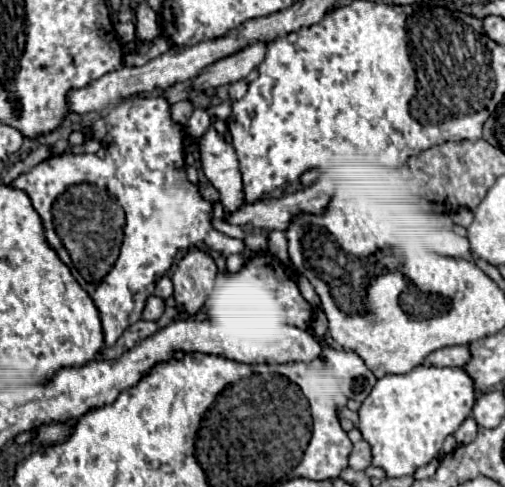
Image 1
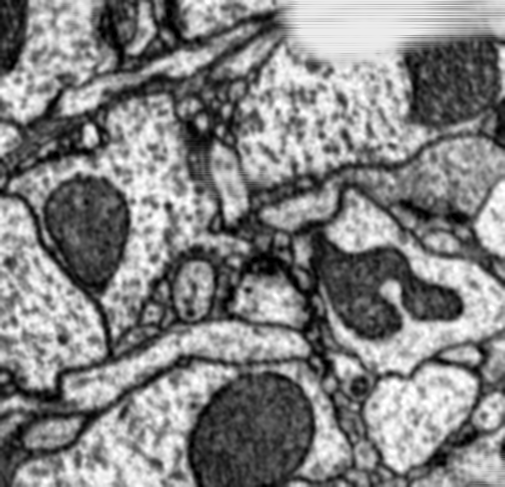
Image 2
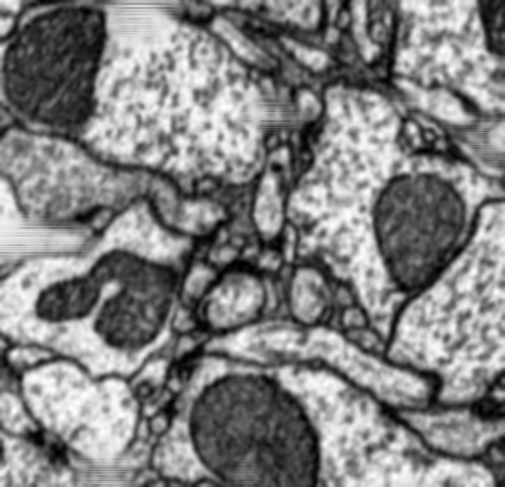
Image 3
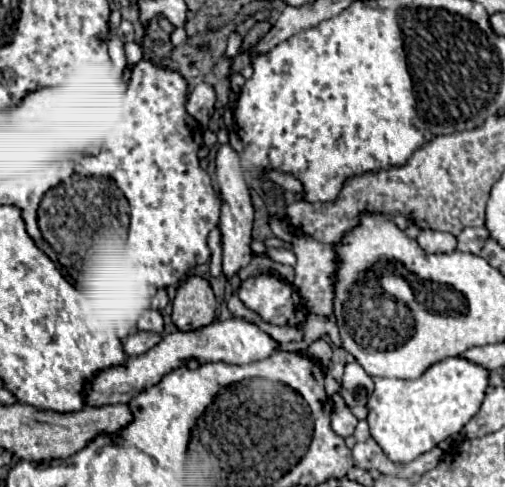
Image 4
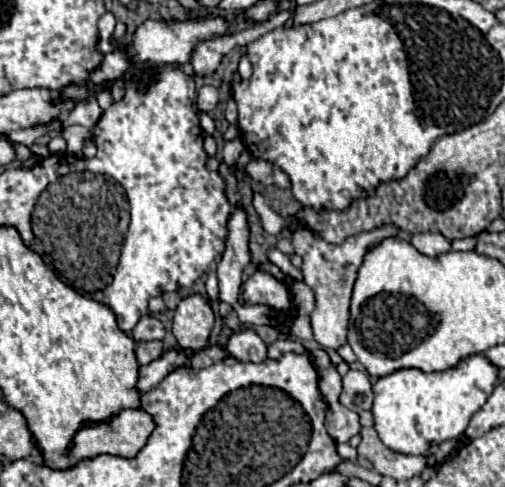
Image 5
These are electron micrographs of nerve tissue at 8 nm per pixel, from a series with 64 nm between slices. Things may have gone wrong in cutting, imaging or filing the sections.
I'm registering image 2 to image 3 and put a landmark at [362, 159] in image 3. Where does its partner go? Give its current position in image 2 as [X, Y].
[142, 159]

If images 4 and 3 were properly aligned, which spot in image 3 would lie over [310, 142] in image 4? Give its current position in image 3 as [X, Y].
[194, 142]

